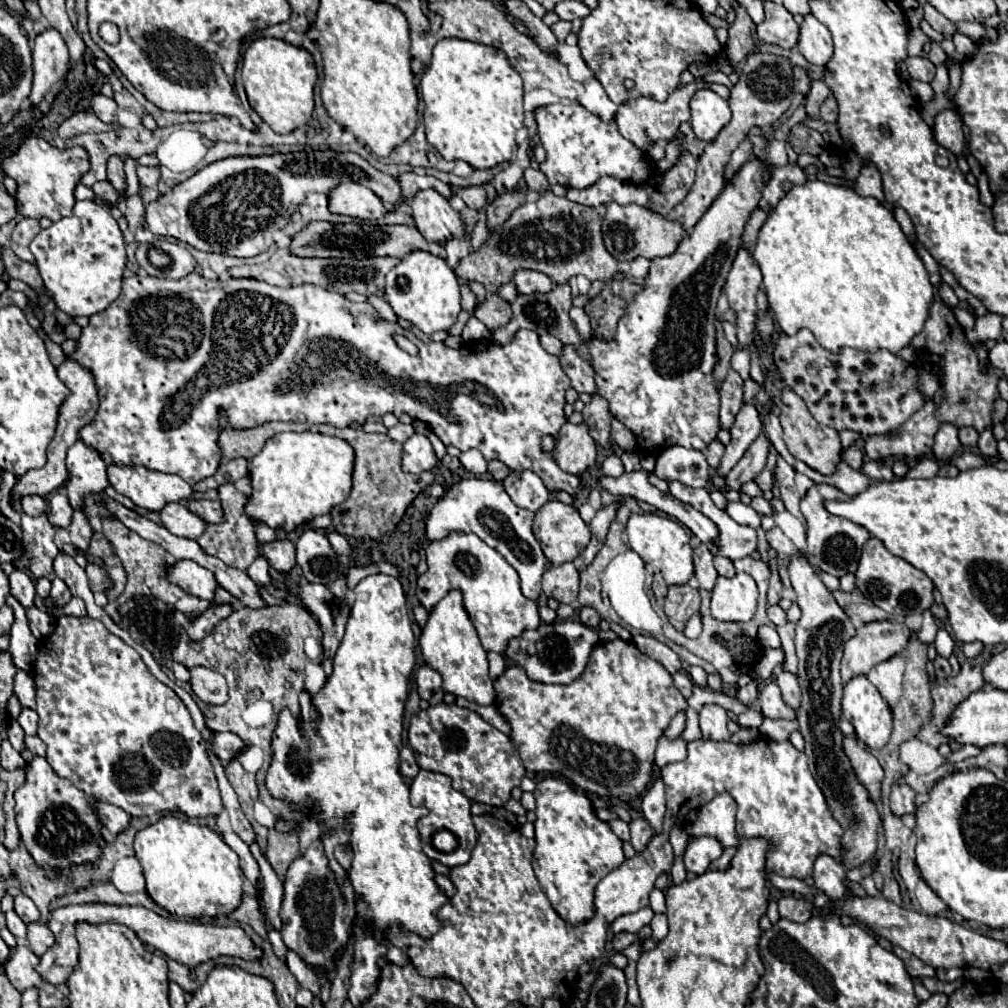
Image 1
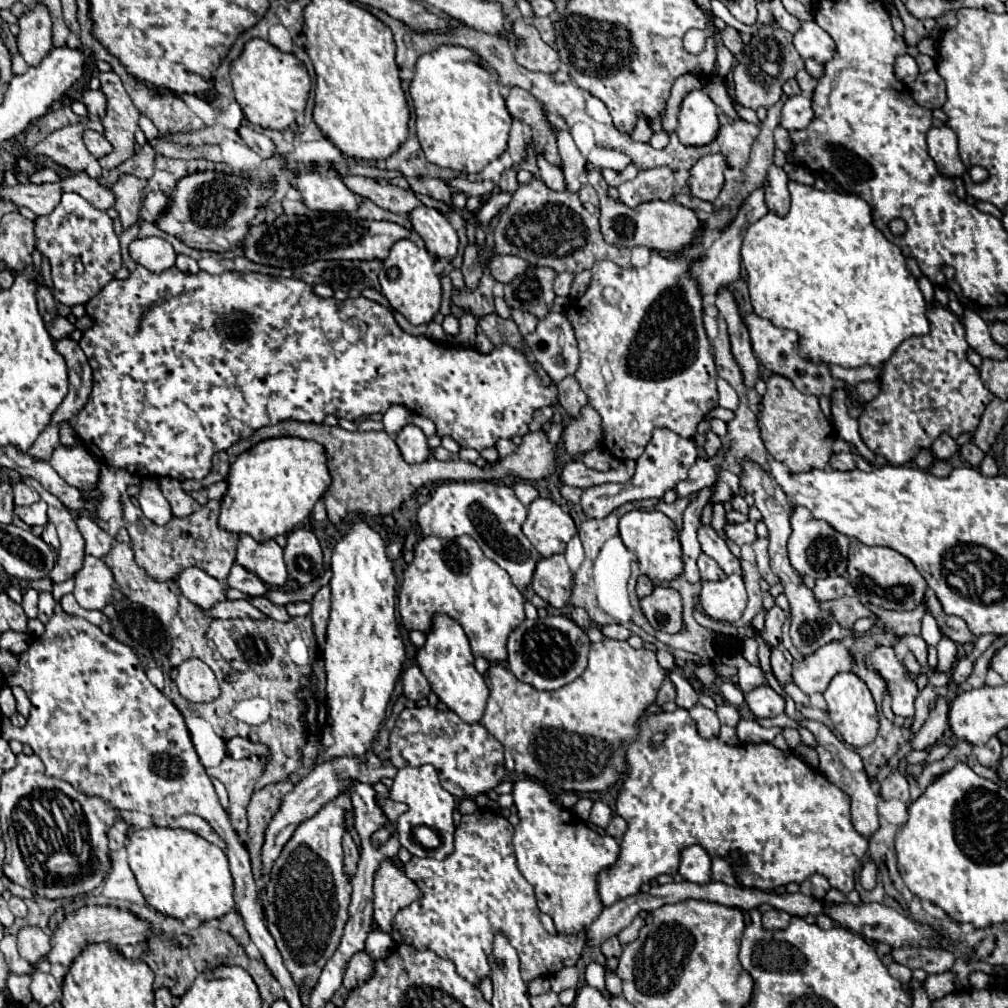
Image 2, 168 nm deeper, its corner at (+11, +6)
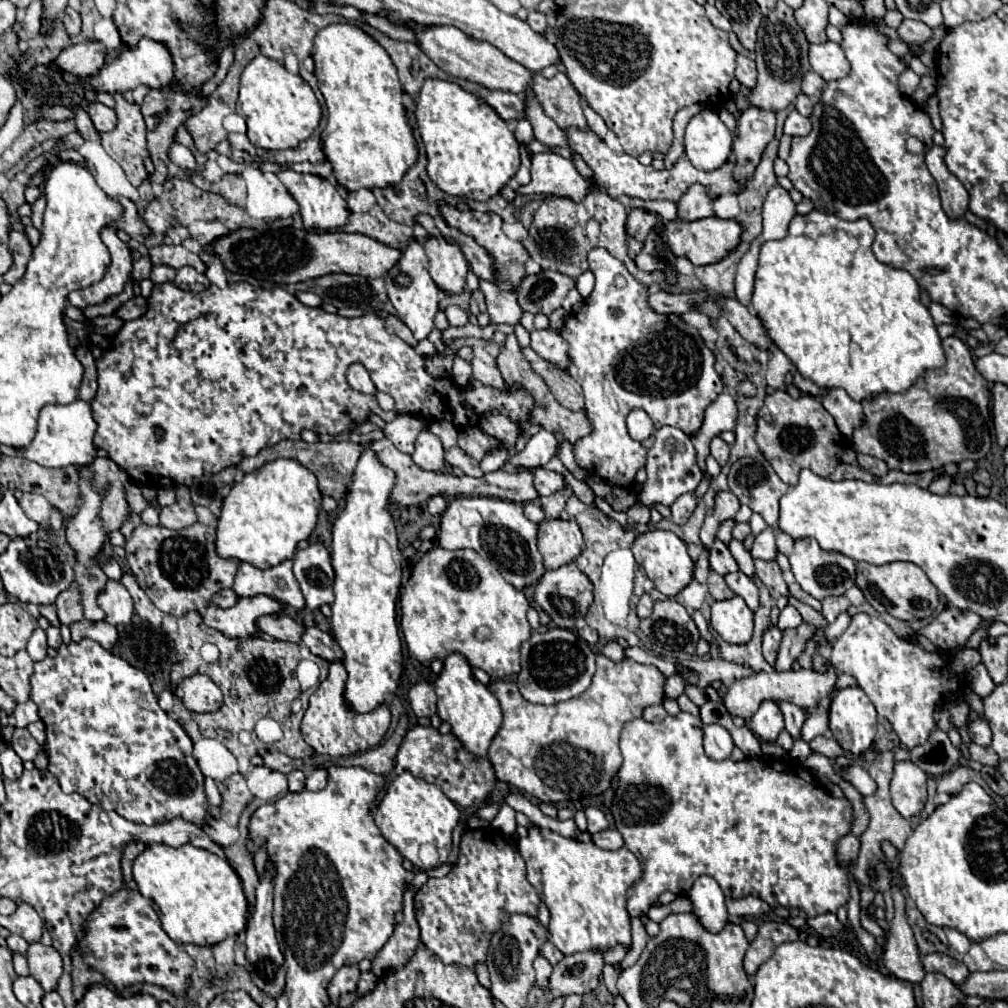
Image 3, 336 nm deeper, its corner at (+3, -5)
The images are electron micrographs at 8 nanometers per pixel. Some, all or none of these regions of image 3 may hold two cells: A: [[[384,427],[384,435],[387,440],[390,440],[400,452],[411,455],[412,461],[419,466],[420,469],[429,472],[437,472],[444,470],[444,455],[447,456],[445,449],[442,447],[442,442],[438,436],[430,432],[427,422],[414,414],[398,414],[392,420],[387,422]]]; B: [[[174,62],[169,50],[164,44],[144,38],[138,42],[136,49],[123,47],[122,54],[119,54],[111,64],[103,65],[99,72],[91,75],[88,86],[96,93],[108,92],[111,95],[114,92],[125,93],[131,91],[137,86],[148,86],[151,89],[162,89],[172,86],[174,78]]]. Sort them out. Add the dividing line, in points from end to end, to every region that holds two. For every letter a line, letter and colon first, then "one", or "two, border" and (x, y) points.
A: two, border (427, 427), (416, 437), (413, 452), (410, 454)
B: one

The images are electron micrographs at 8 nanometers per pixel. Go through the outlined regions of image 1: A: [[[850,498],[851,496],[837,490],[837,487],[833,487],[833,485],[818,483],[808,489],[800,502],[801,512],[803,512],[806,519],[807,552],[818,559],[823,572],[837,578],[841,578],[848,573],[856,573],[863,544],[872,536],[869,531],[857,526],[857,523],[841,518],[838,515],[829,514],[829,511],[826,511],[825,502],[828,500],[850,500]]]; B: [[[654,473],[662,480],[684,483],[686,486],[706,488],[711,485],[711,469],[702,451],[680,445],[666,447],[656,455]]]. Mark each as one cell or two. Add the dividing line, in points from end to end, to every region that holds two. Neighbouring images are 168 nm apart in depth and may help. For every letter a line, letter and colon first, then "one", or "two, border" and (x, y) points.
A: one
B: one

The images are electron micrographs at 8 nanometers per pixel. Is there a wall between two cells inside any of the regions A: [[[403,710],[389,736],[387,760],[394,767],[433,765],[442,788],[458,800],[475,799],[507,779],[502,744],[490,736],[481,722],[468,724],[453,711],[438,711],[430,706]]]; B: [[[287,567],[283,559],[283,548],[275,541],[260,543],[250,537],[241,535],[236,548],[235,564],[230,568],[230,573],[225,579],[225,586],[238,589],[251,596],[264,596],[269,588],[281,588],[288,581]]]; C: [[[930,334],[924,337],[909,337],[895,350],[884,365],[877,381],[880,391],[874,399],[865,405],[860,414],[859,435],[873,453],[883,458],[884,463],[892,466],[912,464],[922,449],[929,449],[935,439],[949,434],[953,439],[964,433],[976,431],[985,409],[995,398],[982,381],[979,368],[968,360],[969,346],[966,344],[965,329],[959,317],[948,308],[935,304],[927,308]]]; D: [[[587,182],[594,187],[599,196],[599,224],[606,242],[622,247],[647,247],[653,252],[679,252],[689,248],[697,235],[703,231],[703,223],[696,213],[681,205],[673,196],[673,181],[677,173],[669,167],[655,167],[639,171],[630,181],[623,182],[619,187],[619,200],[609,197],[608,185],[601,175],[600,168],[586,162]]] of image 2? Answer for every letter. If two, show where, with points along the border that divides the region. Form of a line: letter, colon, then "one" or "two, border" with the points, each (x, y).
A: one
B: two, border (235, 564), (237, 563), (253, 572), (269, 587)
C: one
D: two, border (673, 199), (652, 199), (641, 202), (633, 207), (627, 206), (618, 200)

